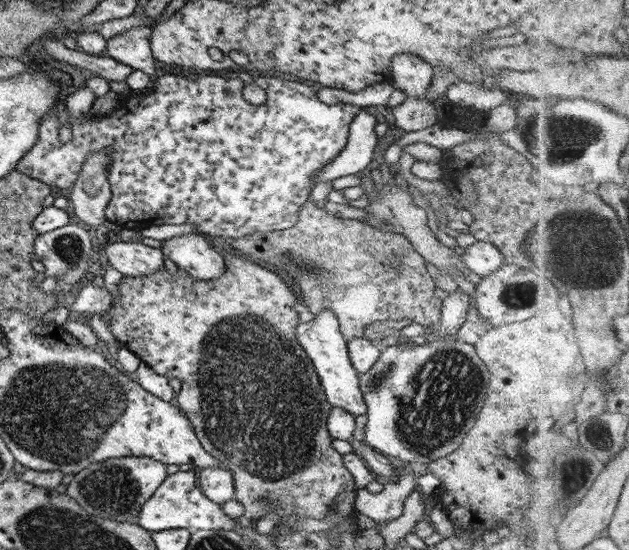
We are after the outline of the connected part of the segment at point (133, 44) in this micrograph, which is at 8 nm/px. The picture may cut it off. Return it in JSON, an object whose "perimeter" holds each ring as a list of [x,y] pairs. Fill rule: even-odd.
{"perimeter":[[[150,26],[130,27],[106,41],[105,53],[109,58],[133,70],[142,71],[150,77],[144,89],[131,90],[131,94],[139,95],[149,91],[157,79],[156,66],[150,52],[150,32]]]}

